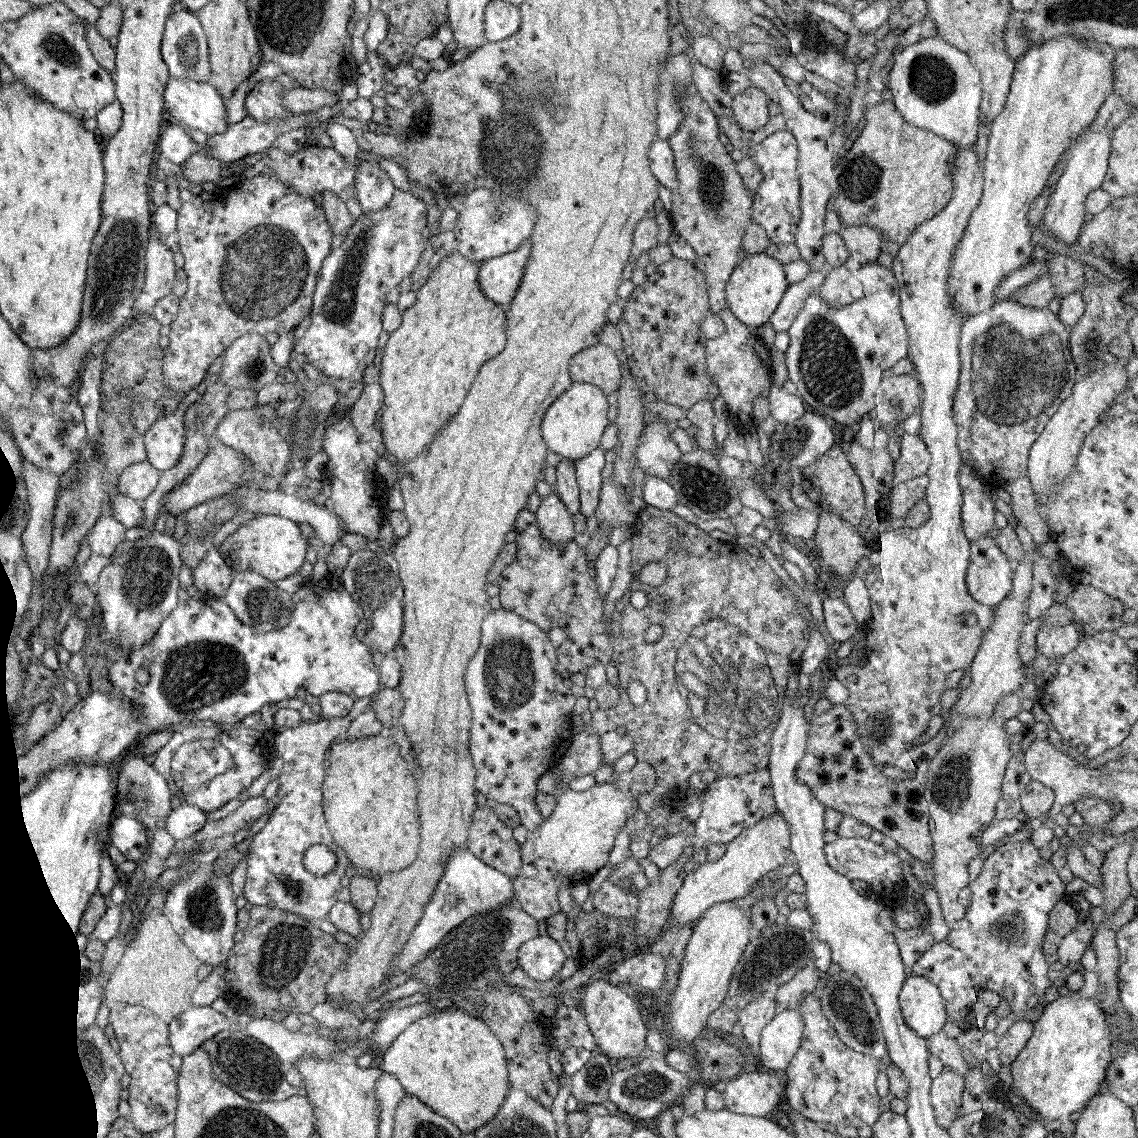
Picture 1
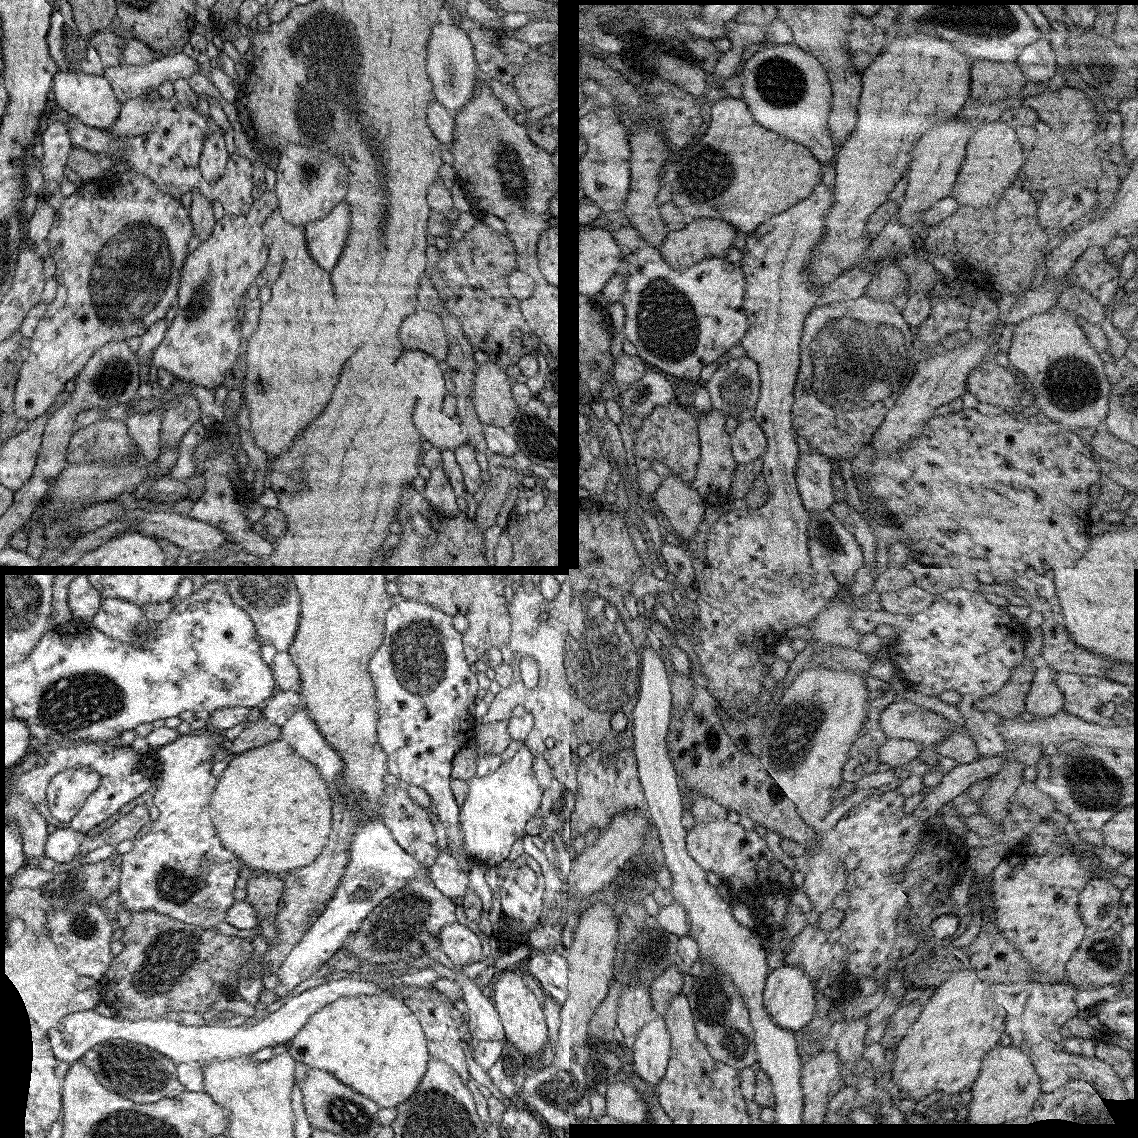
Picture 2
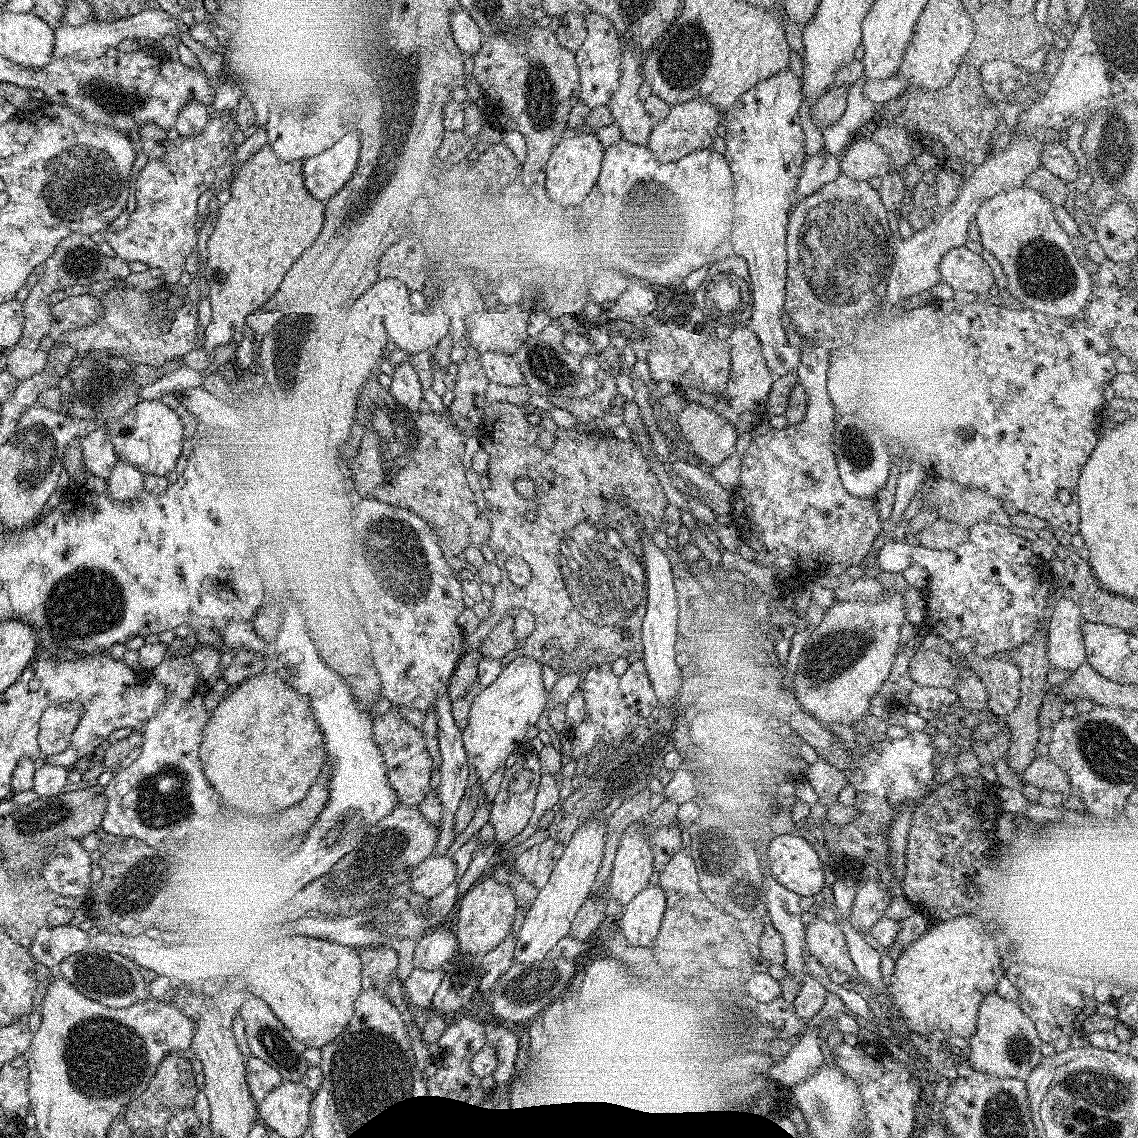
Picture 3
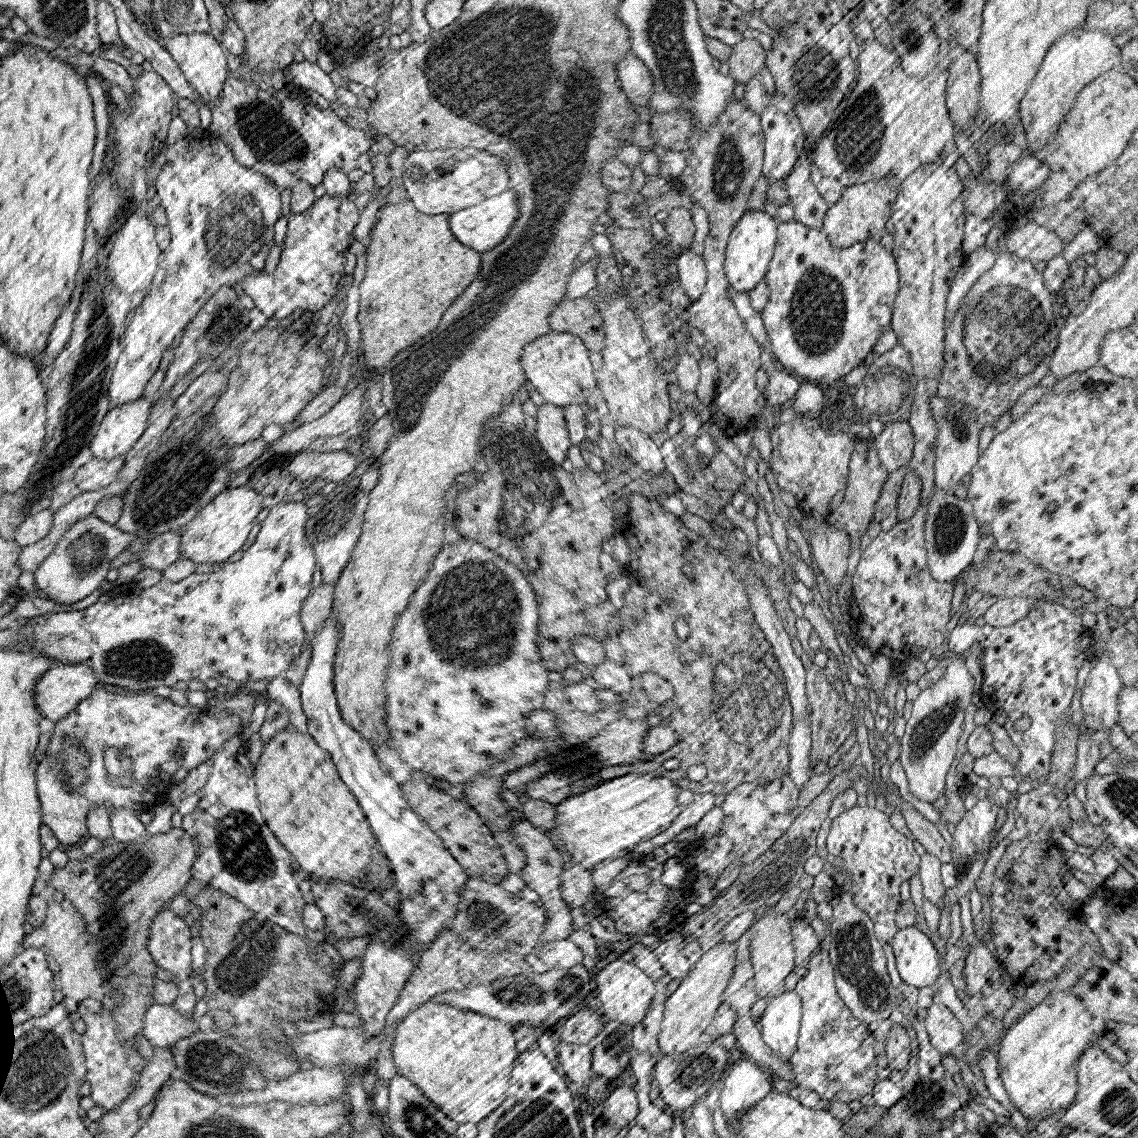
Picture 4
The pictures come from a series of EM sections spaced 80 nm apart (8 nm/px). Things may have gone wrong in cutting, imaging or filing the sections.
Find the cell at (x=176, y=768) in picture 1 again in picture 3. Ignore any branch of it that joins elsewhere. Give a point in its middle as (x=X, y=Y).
(x=58, y=723)

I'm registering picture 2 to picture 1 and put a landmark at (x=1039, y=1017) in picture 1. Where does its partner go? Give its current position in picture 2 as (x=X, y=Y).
(x=929, y=995)

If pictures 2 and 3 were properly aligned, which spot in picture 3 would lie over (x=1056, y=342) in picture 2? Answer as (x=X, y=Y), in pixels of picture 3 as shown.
(x=1025, y=222)

